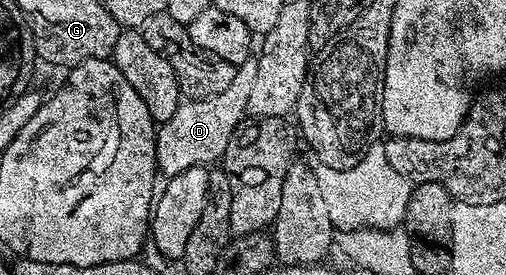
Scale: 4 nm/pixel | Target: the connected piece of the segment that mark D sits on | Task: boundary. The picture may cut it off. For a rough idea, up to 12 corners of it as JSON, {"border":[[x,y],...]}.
{"border":[[255,61],[218,96],[181,101],[156,132],[171,176],[223,159],[248,114]]}

